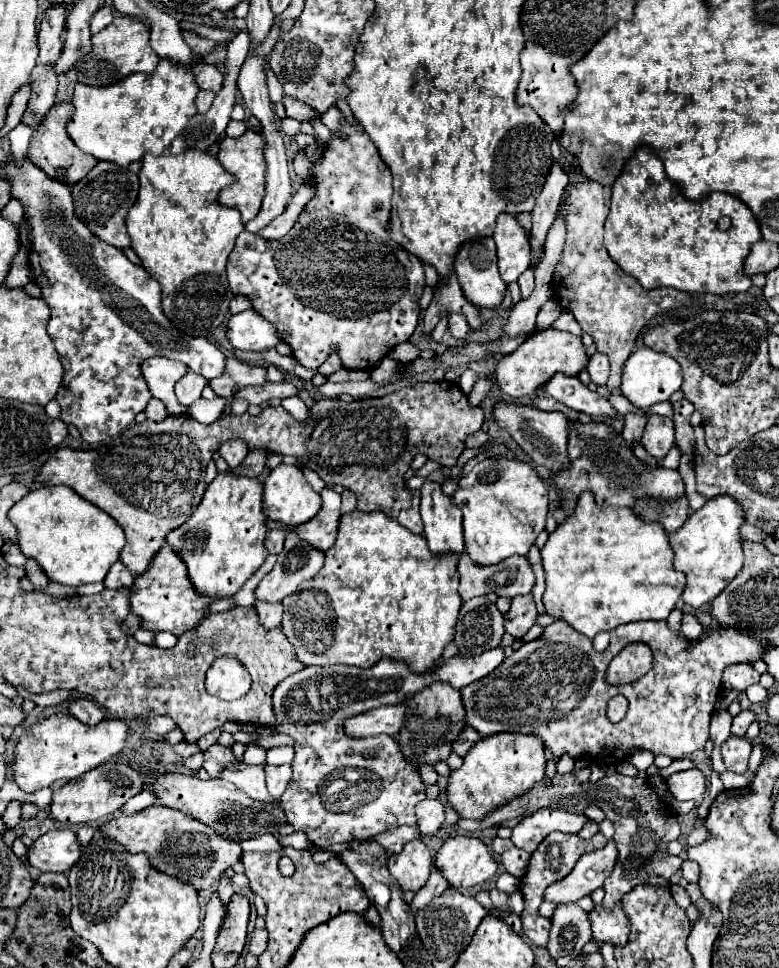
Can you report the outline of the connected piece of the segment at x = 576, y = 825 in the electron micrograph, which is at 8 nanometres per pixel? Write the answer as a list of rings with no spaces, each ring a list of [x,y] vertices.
[[[542,808],[536,810],[534,814],[524,816],[512,830],[512,842],[526,850],[528,854],[532,854],[536,850],[536,846],[542,842],[544,836],[548,836],[554,830],[560,832],[580,832],[580,828],[584,826],[586,816],[576,816],[576,814],[568,814],[564,810],[550,810],[550,808]]]

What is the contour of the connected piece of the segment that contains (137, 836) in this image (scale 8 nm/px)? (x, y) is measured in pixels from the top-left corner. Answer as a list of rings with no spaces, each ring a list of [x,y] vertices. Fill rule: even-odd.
[[[160,804],[148,806],[134,816],[120,816],[110,820],[102,828],[102,834],[110,836],[114,842],[122,844],[132,854],[136,852],[148,854],[152,866],[192,882],[196,890],[212,888],[218,882],[222,870],[238,862],[242,854],[238,842],[232,842],[232,840],[228,842],[216,830],[202,824],[194,816],[172,810],[168,806],[160,806]]]

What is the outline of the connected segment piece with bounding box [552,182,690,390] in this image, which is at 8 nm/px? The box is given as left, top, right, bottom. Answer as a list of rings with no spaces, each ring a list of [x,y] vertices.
[[[582,182],[582,184],[570,184],[566,190],[568,190],[568,206],[564,214],[568,222],[568,236],[562,260],[556,264],[552,288],[562,308],[572,310],[580,328],[594,338],[598,352],[608,354],[610,378],[606,386],[608,390],[616,390],[622,382],[624,362],[632,354],[636,336],[642,330],[642,326],[658,312],[690,304],[690,296],[676,288],[644,290],[634,276],[626,274],[610,258],[602,238],[604,220],[610,208],[610,186],[602,186],[600,182]]]

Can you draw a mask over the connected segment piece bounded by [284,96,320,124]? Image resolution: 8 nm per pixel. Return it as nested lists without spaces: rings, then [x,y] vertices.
[[[284,98],[284,106],[286,106],[286,114],[290,116],[290,118],[296,118],[296,120],[300,120],[300,122],[310,122],[312,124],[312,120],[316,118],[320,118],[320,114],[316,112],[316,110],[312,110],[308,104],[304,104],[304,102],[296,102],[296,98]]]

